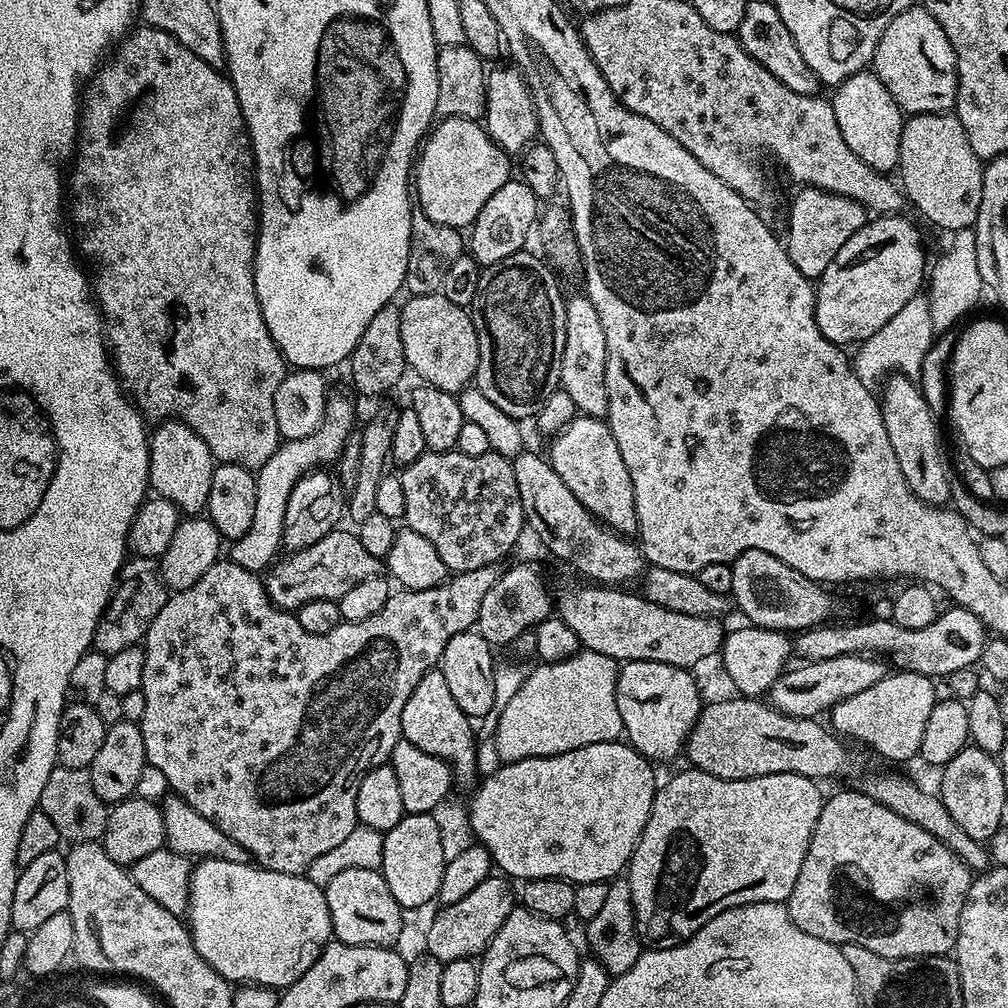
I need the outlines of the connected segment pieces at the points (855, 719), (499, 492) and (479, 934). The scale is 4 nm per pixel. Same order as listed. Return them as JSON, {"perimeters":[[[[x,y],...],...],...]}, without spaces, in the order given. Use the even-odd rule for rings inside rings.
{"perimeters":[[[[889,674],[882,682],[846,698],[842,703],[830,709],[831,727],[841,737],[853,736],[861,740],[868,748],[873,748],[880,756],[888,760],[908,760],[915,757],[922,746],[922,734],[926,722],[930,719],[930,710],[934,710],[938,693],[937,681],[930,676],[915,674]]],[[[452,449],[446,452],[425,451],[418,462],[403,465],[399,473],[402,491],[406,494],[403,523],[434,546],[450,572],[487,569],[515,546],[522,528],[525,529],[524,496],[511,464],[507,457],[494,450],[471,457]]],[[[490,874],[466,898],[459,902],[445,904],[428,928],[426,951],[434,954],[444,965],[455,960],[470,960],[479,957],[490,946],[494,934],[502,930],[502,922],[512,913],[514,907],[514,888],[503,875]]]]}

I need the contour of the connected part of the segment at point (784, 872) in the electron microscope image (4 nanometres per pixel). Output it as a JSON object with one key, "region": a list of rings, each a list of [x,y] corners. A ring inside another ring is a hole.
{"region":[[[689,766],[685,772],[670,777],[665,784],[663,781],[656,789],[650,818],[638,838],[636,849],[629,858],[626,869],[626,879],[630,886],[630,898],[634,902],[636,929],[640,935],[641,945],[648,948],[673,948],[675,944],[689,940],[692,933],[697,932],[702,926],[706,926],[706,922],[710,922],[710,918],[731,908],[758,902],[784,904],[794,890],[794,882],[798,882],[798,873],[802,870],[802,862],[806,858],[806,850],[810,846],[810,838],[814,834],[814,826],[818,826],[818,818],[822,814],[826,796],[825,793],[820,793],[820,788],[821,785],[817,781],[806,778],[802,774],[766,774],[763,777],[723,780],[717,776],[711,776],[708,772],[695,766]]]}

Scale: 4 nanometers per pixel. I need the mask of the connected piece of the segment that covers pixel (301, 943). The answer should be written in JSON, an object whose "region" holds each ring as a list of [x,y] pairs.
{"region":[[[224,858],[203,860],[192,869],[186,913],[186,927],[192,934],[198,954],[210,962],[223,980],[236,986],[261,984],[283,990],[298,982],[298,978],[314,966],[322,950],[333,939],[330,906],[326,906],[323,887],[310,882],[307,875],[268,872],[252,862],[228,862]]]}

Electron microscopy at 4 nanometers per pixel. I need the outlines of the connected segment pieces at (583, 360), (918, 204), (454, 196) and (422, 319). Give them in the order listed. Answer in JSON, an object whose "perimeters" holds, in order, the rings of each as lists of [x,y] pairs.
{"perimeters":[[[[586,294],[567,297],[566,310],[566,346],[562,350],[560,367],[560,388],[574,398],[577,413],[585,416],[608,415],[608,391],[606,390],[606,334],[602,322],[598,319],[598,310]]],[[[952,112],[909,115],[904,122],[902,142],[900,143],[900,163],[898,165],[899,183],[907,203],[912,204],[936,228],[945,228],[948,234],[972,228],[978,218],[978,206],[982,206],[982,178],[984,164],[970,150],[966,130],[962,122]]],[[[457,116],[441,119],[425,139],[414,166],[414,194],[418,196],[416,202],[419,209],[424,216],[440,225],[450,225],[461,230],[471,227],[491,194],[510,179],[510,160],[509,153],[501,150],[490,139],[487,129],[479,121]]],[[[443,293],[412,296],[408,302],[401,305],[400,318],[402,331],[402,346],[404,360],[407,367],[420,376],[423,383],[435,386],[438,390],[446,390],[459,394],[475,381],[476,371],[480,365],[480,351],[478,350],[478,334],[474,330],[472,313],[468,308],[450,302]]]]}

